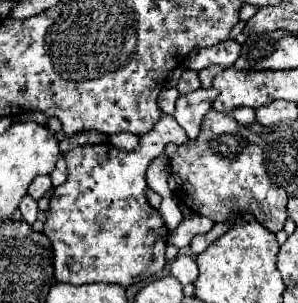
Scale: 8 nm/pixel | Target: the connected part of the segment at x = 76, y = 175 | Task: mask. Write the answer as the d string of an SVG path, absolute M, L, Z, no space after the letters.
M162 114L154 128L142 134L140 144L134 150L120 150L114 144L86 144L72 148L64 160L68 166L68 180L54 190L50 198L50 214L44 222L44 234L52 240L54 248L54 276L66 284L90 284L90 282L114 282L130 286L160 272L166 264L166 230L160 214L146 200L146 170L154 158L164 152L166 144L186 144L188 138L174 116Z

